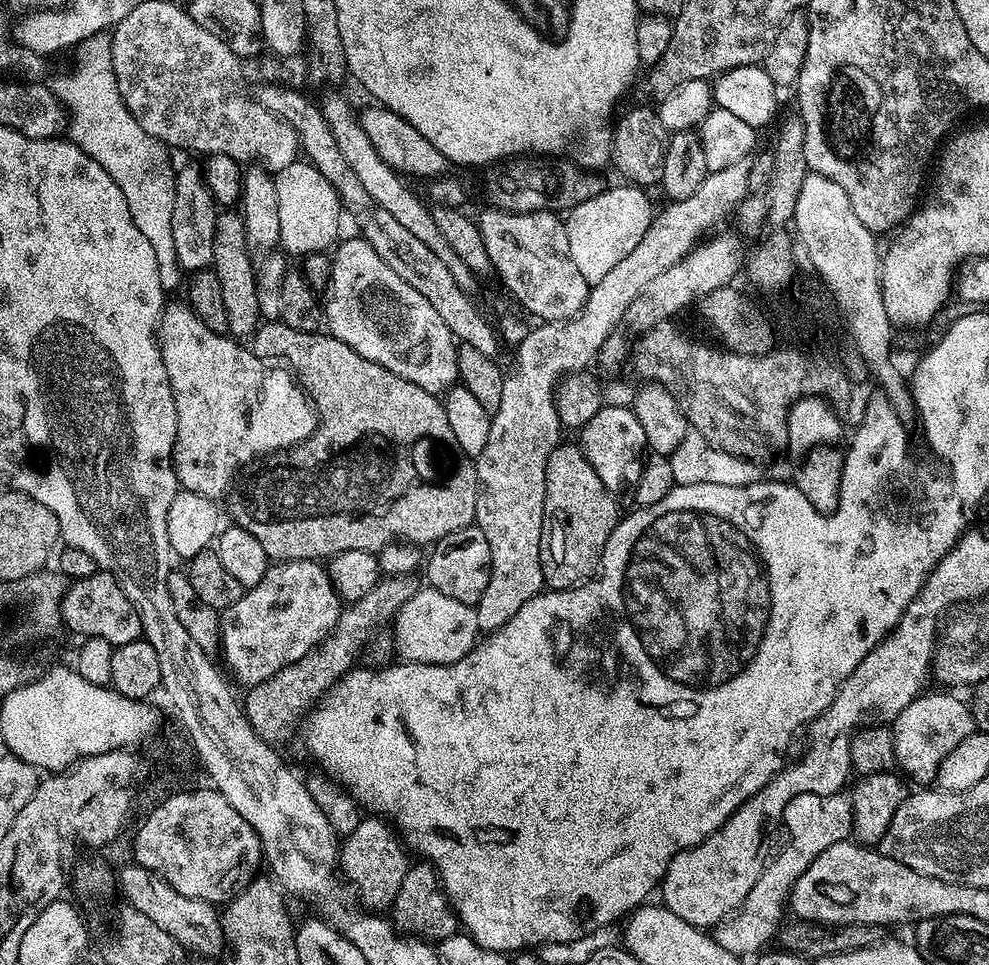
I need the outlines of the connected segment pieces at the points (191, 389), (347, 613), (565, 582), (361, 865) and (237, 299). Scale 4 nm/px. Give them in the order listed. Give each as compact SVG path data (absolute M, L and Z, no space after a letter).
M184 302L165 303L164 313L160 316L158 339L178 414L178 434L172 462L182 473L184 490L219 501L219 496L223 497L233 487L238 473L245 466L259 461L270 452L295 448L303 440L312 438L318 423L316 405L287 367L273 366L269 361L259 360L251 347L244 345L243 348L240 345L243 343L239 339L210 330L210 326L206 326L206 322L202 322L202 318L198 318L198 314Z
M381 575L380 580L362 598L351 601L341 611L334 630L317 648L310 650L298 662L284 666L270 678L260 684L253 684L242 696L242 716L248 719L248 728L259 734L267 744L280 746L283 740L297 735L298 725L308 713L320 703L329 690L353 668L357 667L360 652L367 639L375 633L376 628L391 625L398 610L411 596L418 594L421 581L415 575L388 576Z
M579 443L556 445L546 462L544 495L544 515L550 521L553 540L540 550L542 574L549 589L575 588L599 569L606 542L610 542L610 534L622 518L616 500L614 493L602 486L602 478L594 474L594 466L590 466Z
M368 814L361 819L354 834L343 837L338 848L338 868L365 909L384 910L398 894L402 878L406 878L406 870L410 867L408 856L409 849L395 827L379 816Z
M224 210L217 215L210 268L218 274L218 283L222 286L222 303L226 305L228 332L236 338L250 338L260 327L262 317L256 293L254 258L247 246L246 226L239 211Z

